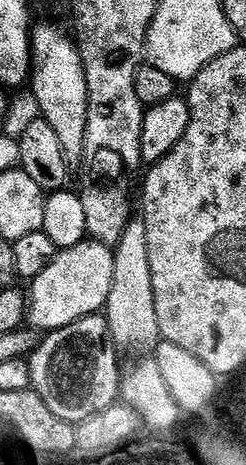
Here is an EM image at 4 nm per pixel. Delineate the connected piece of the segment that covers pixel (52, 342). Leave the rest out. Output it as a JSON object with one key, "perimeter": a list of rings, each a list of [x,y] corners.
{"perimeter":[[[105,314],[89,315],[80,321],[76,321],[67,327],[61,327],[59,331],[49,332],[46,339],[35,346],[29,356],[30,382],[33,390],[44,401],[44,405],[57,419],[71,425],[87,423],[95,419],[98,413],[111,409],[114,402],[119,402],[120,394],[118,386],[124,378],[124,372],[118,368],[119,348],[114,346],[114,337],[110,333],[110,326]]]}

